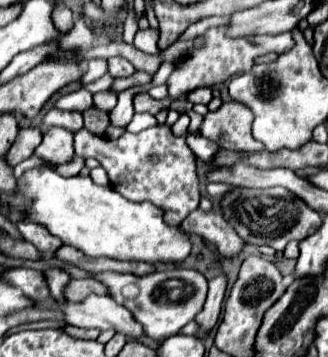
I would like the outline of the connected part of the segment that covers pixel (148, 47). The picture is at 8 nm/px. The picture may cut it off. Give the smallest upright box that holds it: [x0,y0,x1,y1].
[133,29,159,55]

